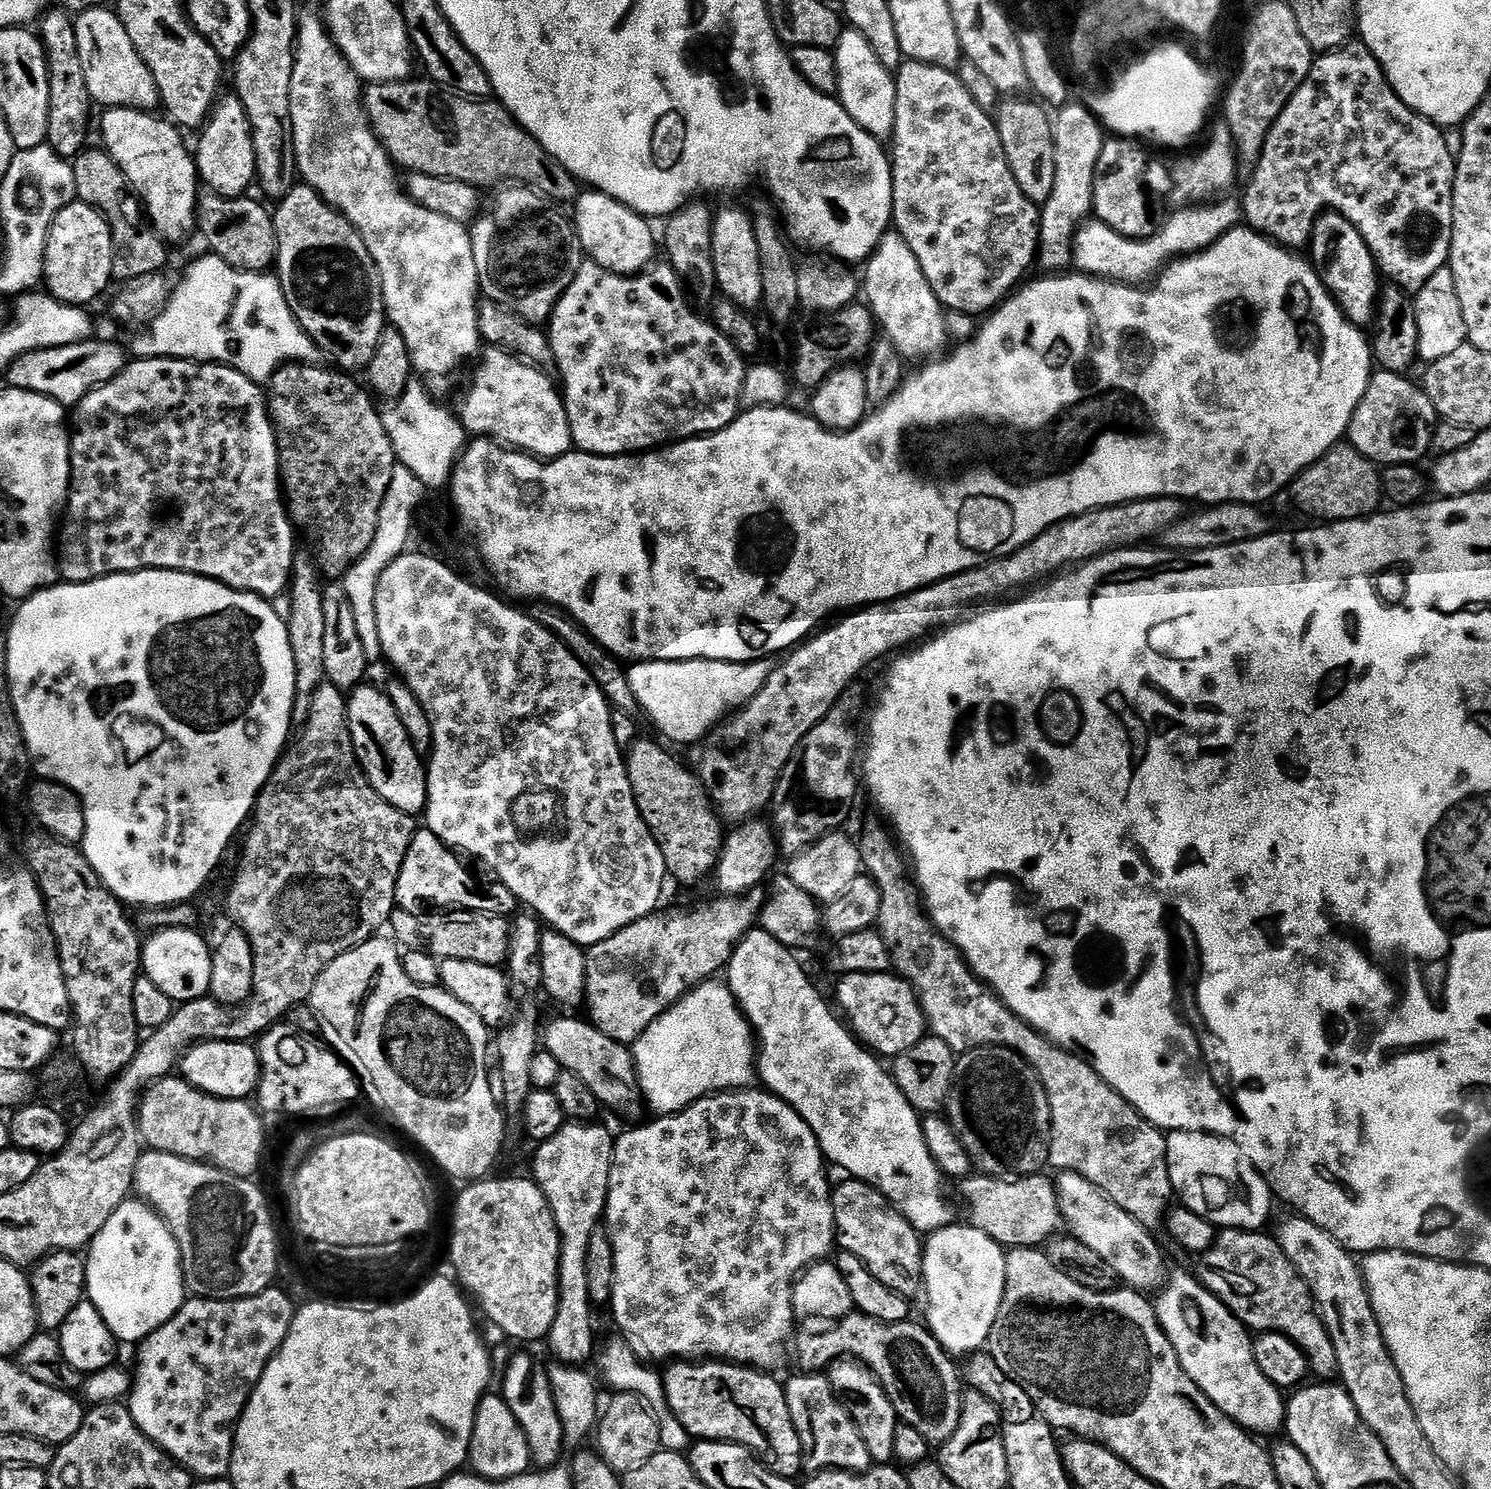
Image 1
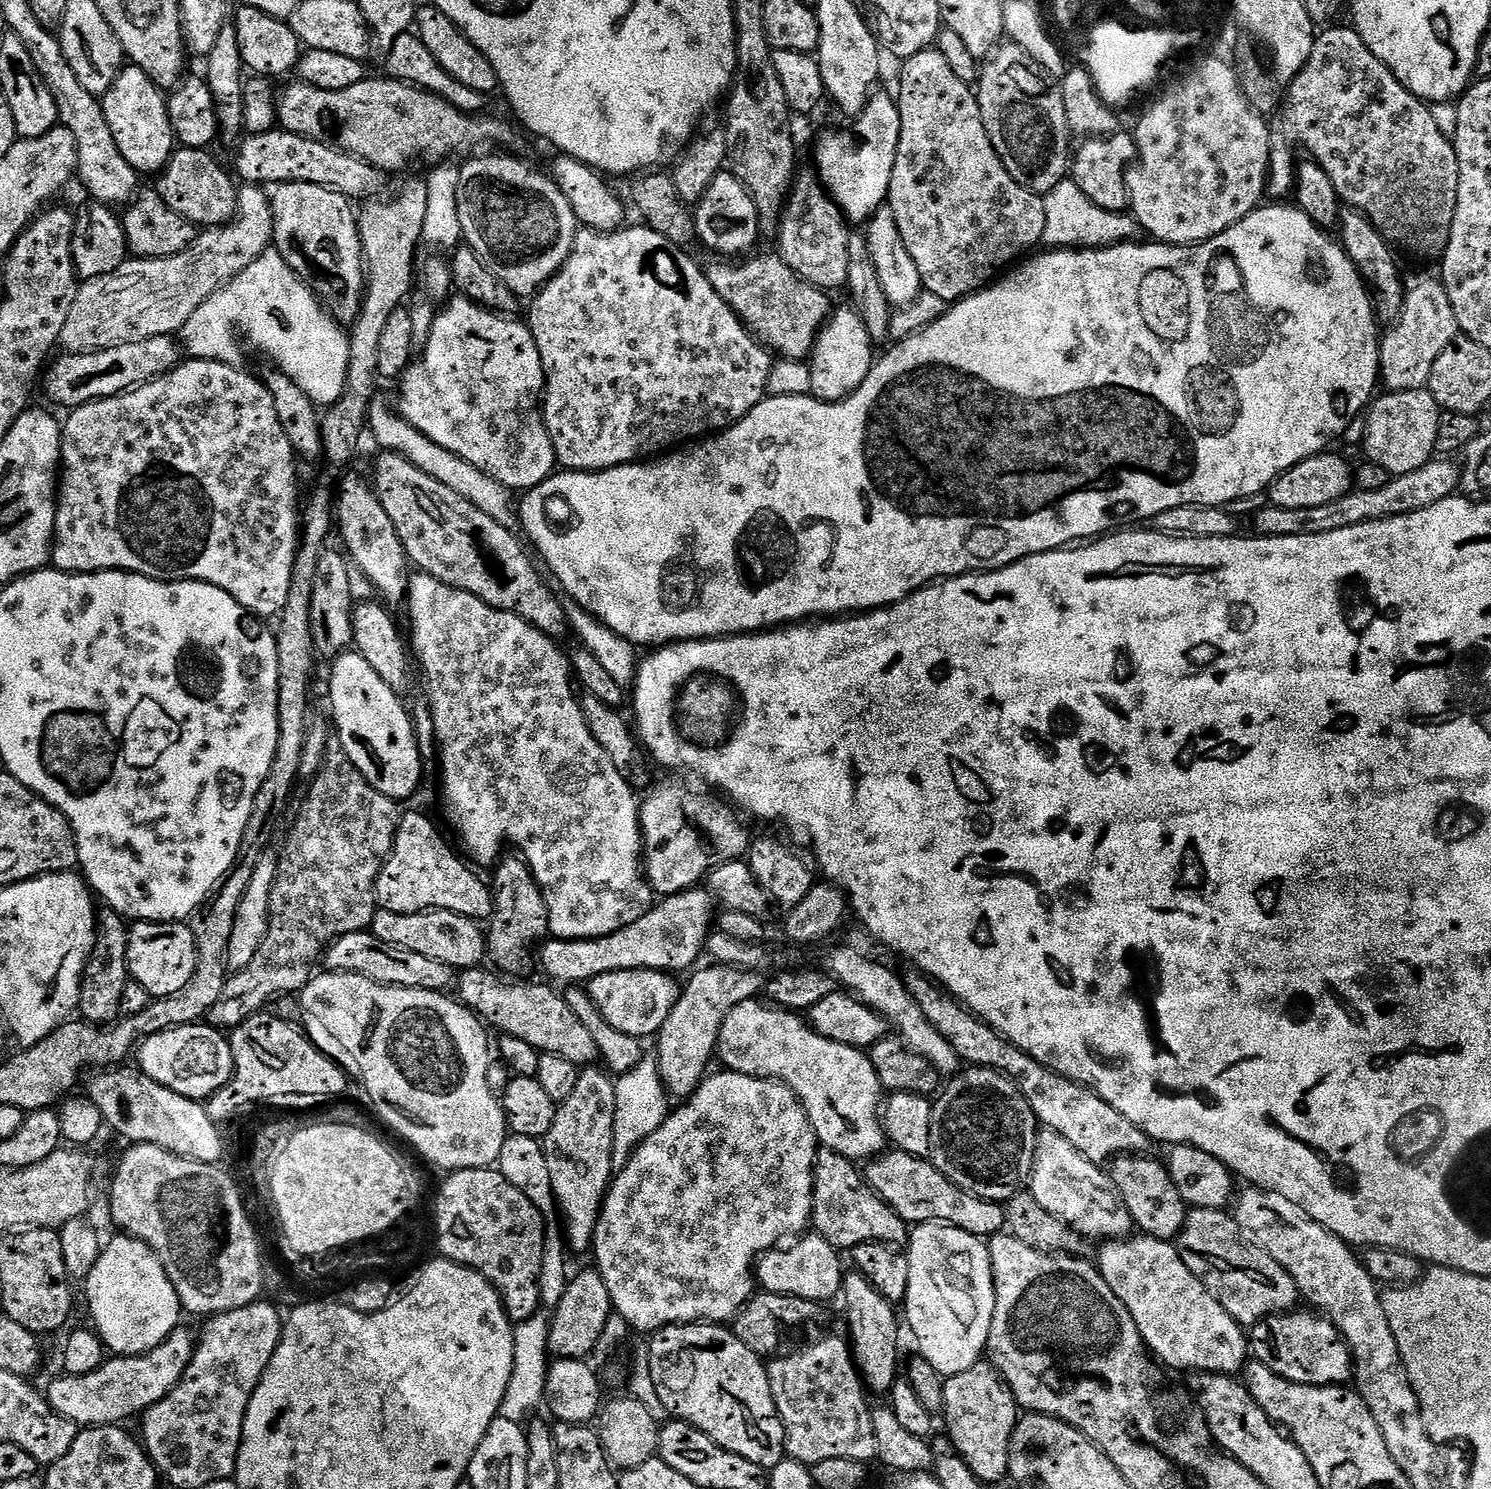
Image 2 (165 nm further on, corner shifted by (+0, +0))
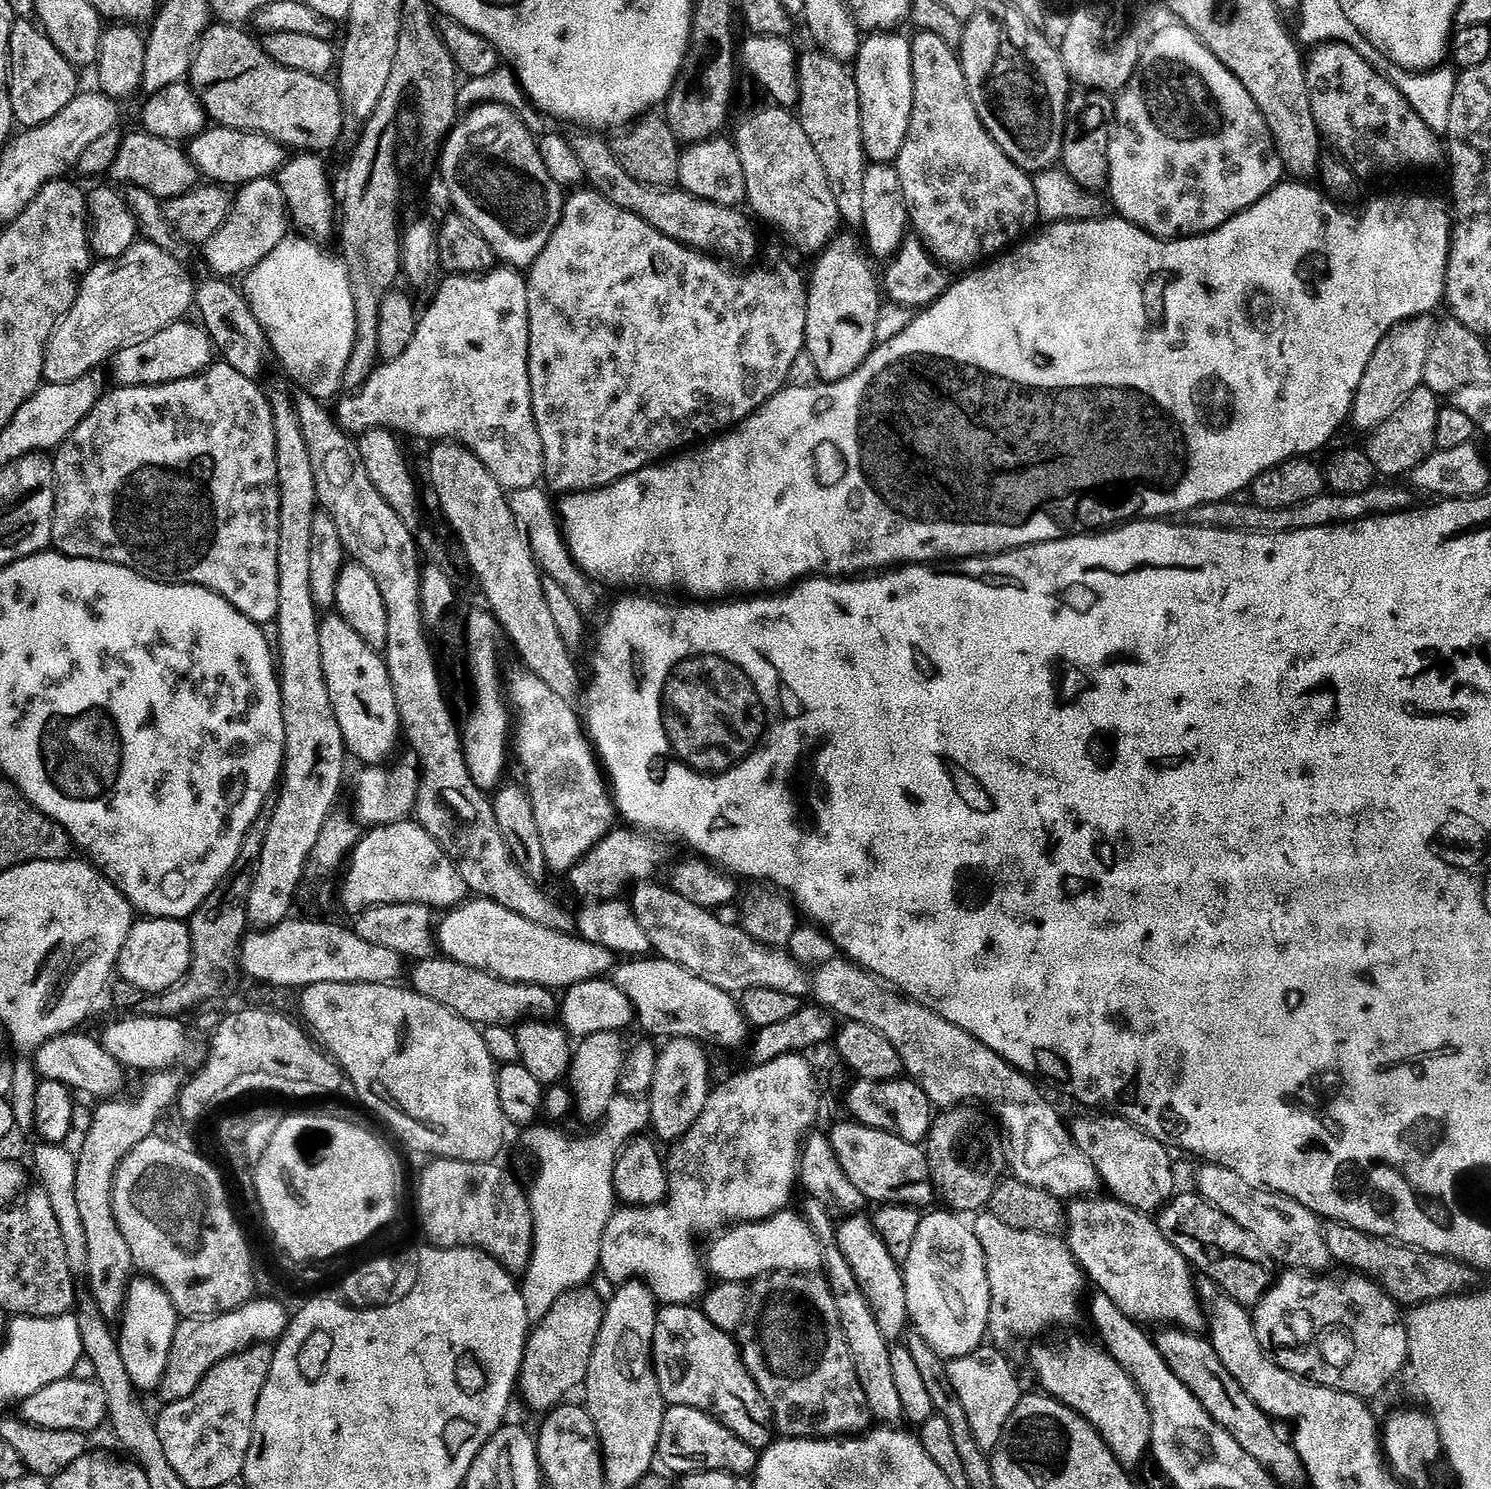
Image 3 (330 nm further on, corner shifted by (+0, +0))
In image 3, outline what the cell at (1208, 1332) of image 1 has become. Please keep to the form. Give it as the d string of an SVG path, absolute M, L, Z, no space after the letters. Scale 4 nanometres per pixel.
M1096 1198L1073 1199L1066 1208L1066 1243L1085 1277L1093 1280L1102 1295L1110 1298L1110 1302L1114 1302L1114 1306L1121 1308L1131 1320L1161 1320L1164 1326L1195 1329L1195 1324L1200 1320L1200 1306L1196 1302L1192 1286L1194 1272L1188 1259L1165 1238L1151 1215L1134 1210L1115 1198L1092 1199Z

